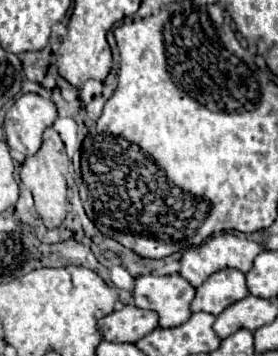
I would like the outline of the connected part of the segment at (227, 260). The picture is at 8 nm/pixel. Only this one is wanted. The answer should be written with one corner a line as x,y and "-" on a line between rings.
232,233
210,237
198,247
188,249
180,259
180,275
192,285
202,285
212,273
220,269
238,269
248,273
254,257
262,251
262,245
250,239
240,239

